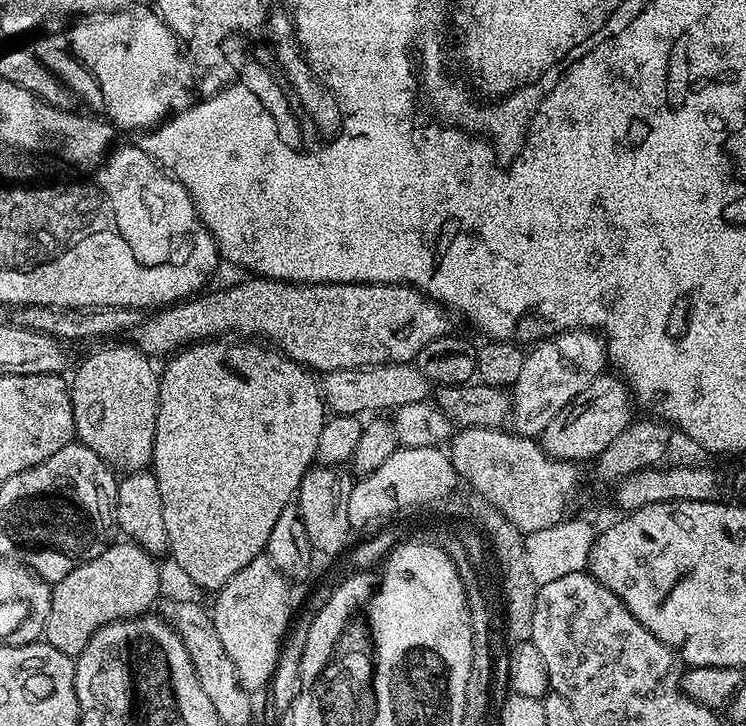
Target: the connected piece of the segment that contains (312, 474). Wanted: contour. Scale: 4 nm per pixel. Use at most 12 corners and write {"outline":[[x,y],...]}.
{"outline":[[313,466],[294,500],[317,553],[349,547],[353,473]]}

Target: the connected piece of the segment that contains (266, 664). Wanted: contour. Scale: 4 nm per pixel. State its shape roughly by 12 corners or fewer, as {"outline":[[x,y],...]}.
{"outline":[[252,560],[212,621],[243,688],[267,689],[293,619],[290,581]]}

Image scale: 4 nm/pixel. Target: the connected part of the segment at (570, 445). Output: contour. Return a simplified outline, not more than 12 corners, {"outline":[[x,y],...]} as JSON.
{"outline":[[602,374],[546,426],[556,460],[595,461],[632,423],[634,397]]}

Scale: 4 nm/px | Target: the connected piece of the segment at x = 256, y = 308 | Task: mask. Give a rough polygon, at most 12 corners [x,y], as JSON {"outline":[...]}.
{"outline":[[248,278],[141,319],[171,357],[263,338],[317,373],[407,364],[453,331],[411,284]]}

